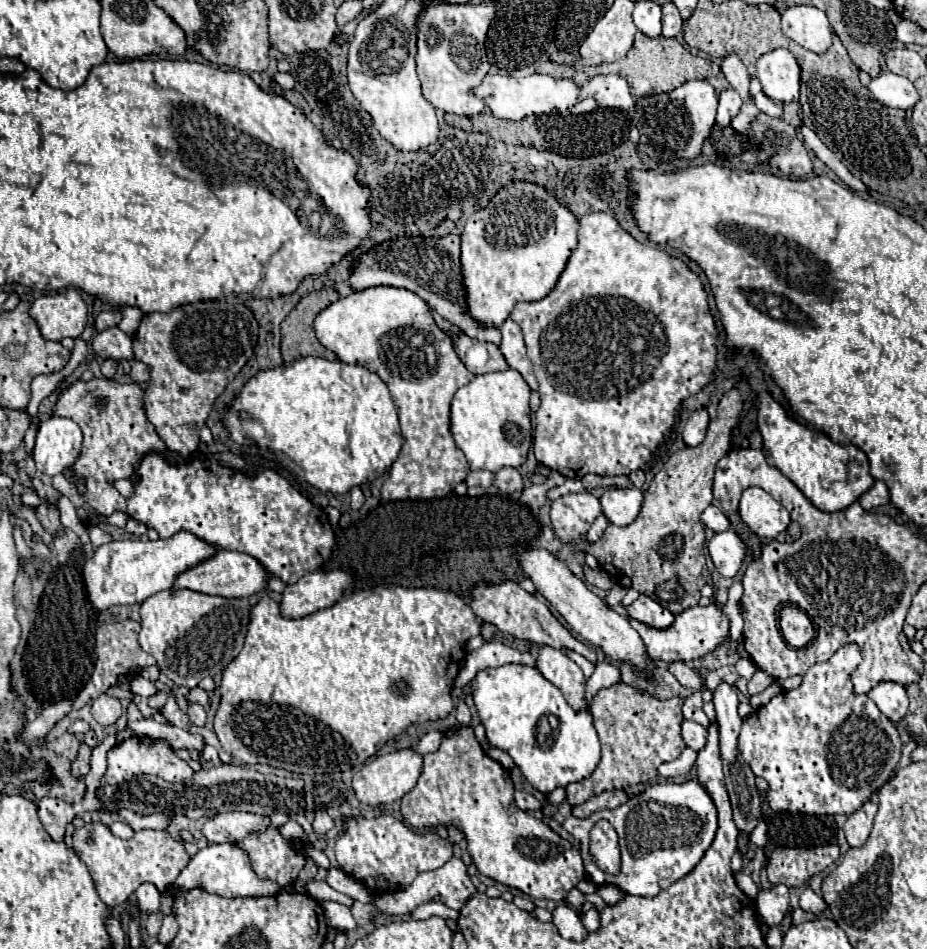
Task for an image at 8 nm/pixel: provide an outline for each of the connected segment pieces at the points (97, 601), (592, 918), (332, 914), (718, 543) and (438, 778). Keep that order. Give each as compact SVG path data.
M180 530L170 538L162 540L120 540L108 542L96 548L94 558L84 562L84 582L88 598L96 610L108 610L120 604L140 604L146 596L166 590L176 582L176 576L212 558L218 552L212 544L194 536L192 532Z
M592 908L586 914L582 914L582 924L586 926L588 932L596 932L600 928L600 914L598 914L598 910Z
M322 902L322 908L324 908L326 920L328 920L330 926L340 928L340 930L354 930L356 928L356 922L354 922L354 918L350 914L350 908L346 904Z
M734 530L714 534L708 540L708 550L716 570L726 578L734 578L738 574L742 560L746 556L746 546Z
M448 726L440 730L443 734L442 744L436 752L426 754L422 762L422 774L418 784L404 794L402 798L402 818L414 830L426 828L440 828L440 826L456 826L464 838L468 840L468 852L476 868L484 874L494 878L500 884L510 888L518 888L530 898L550 898L550 900L566 900L568 892L584 880L584 866L580 852L556 832L552 832L542 820L534 818L532 814L520 810L514 802L514 782L502 764L492 760L482 746L478 744L474 730L470 726Z

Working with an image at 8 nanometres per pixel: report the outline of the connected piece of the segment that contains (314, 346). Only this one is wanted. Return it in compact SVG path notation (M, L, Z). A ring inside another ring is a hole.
M318 290L304 296L296 308L282 322L282 358L284 362L292 362L300 356L322 356L328 360L336 360L338 356L324 348L314 334L312 322L314 318L338 300L340 294L334 290Z

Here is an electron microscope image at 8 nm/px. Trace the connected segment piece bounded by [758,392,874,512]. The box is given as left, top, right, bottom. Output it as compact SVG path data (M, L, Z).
M768 392L758 394L758 430L764 440L762 452L768 464L786 474L822 512L838 512L848 508L874 484L874 478L868 472L868 458L860 448L842 448L824 432L800 424L788 416L788 412Z

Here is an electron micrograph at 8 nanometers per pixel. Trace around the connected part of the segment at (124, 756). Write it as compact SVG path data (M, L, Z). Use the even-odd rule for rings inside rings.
M132 736L132 738L126 738L122 742L118 742L116 746L112 746L108 750L108 756L106 756L106 762L108 762L108 768L106 768L106 774L100 778L100 784L102 786L114 786L114 784L122 784L126 780L130 780L132 776L148 776L148 774L154 774L154 776L160 776L168 782L174 782L174 784L188 784L194 776L194 770L188 766L188 762L180 760L174 750L170 748L170 744L162 738L148 738L148 736Z

